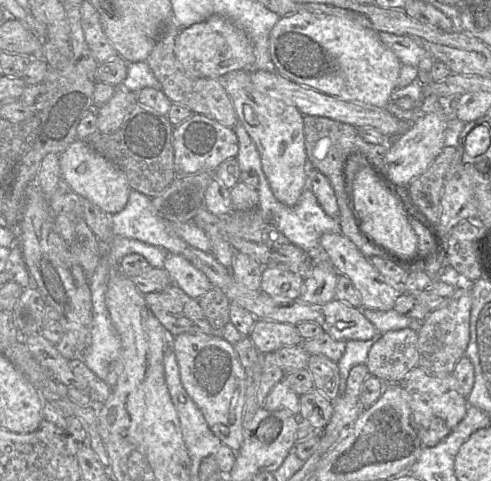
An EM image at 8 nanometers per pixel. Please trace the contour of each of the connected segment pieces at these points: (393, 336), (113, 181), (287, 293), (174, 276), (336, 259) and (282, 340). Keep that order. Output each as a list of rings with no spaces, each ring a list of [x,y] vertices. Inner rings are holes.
[[[405,328],[389,331],[371,347],[366,366],[371,376],[375,376],[384,383],[402,383],[408,373],[418,366],[418,332],[415,328]]]
[[[77,140],[72,143],[63,153],[58,155],[62,181],[82,198],[91,201],[103,212],[114,215],[122,211],[129,199],[132,191],[126,174],[114,163],[95,151],[86,141]]]
[[[283,265],[264,268],[260,291],[273,297],[275,301],[296,300],[303,286],[304,278]]]
[[[168,254],[163,268],[168,272],[173,285],[191,298],[198,299],[214,288],[206,274],[182,255]]]
[[[334,232],[323,234],[319,242],[332,266],[340,275],[348,277],[360,293],[362,310],[385,312],[394,309],[402,292],[375,269],[369,260],[370,258],[364,256],[351,240],[341,232]]]
[[[257,320],[248,336],[260,354],[275,353],[281,348],[302,345],[304,342],[296,325],[272,320]]]

